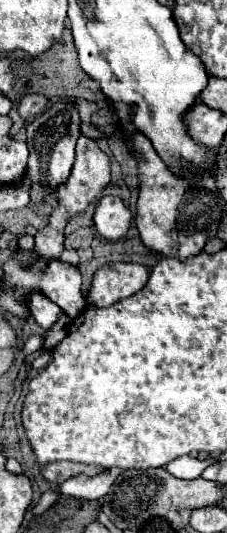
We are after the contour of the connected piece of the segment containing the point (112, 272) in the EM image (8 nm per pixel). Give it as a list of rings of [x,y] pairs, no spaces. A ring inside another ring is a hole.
[[[108,263],[94,271],[88,291],[88,303],[110,307],[112,303],[138,293],[148,281],[148,269],[138,263]]]

